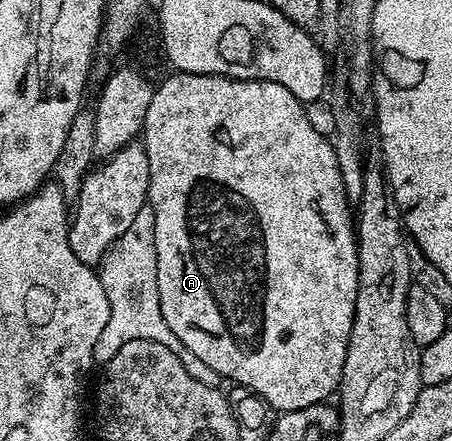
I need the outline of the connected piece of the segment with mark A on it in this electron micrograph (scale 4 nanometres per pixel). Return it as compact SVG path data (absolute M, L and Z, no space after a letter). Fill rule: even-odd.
M175 72L168 80L157 84L153 98L145 110L145 122L141 133L141 143L149 154L149 190L147 198L149 207L155 215L155 245L157 246L157 294L159 295L159 309L173 334L179 339L179 344L185 350L193 350L205 366L215 372L216 377L232 380L232 385L246 388L248 392L255 392L276 412L301 410L305 406L313 406L330 401L338 393L341 374L345 370L345 354L349 350L349 334L353 330L355 317L355 303L357 302L357 286L359 285L359 241L357 239L357 224L353 219L353 204L345 194L345 182L341 182L341 166L337 164L337 154L334 143L317 130L313 130L313 122L309 122L304 101L298 100L285 86L272 80L235 80L232 76L210 76L209 74L189 74Z

